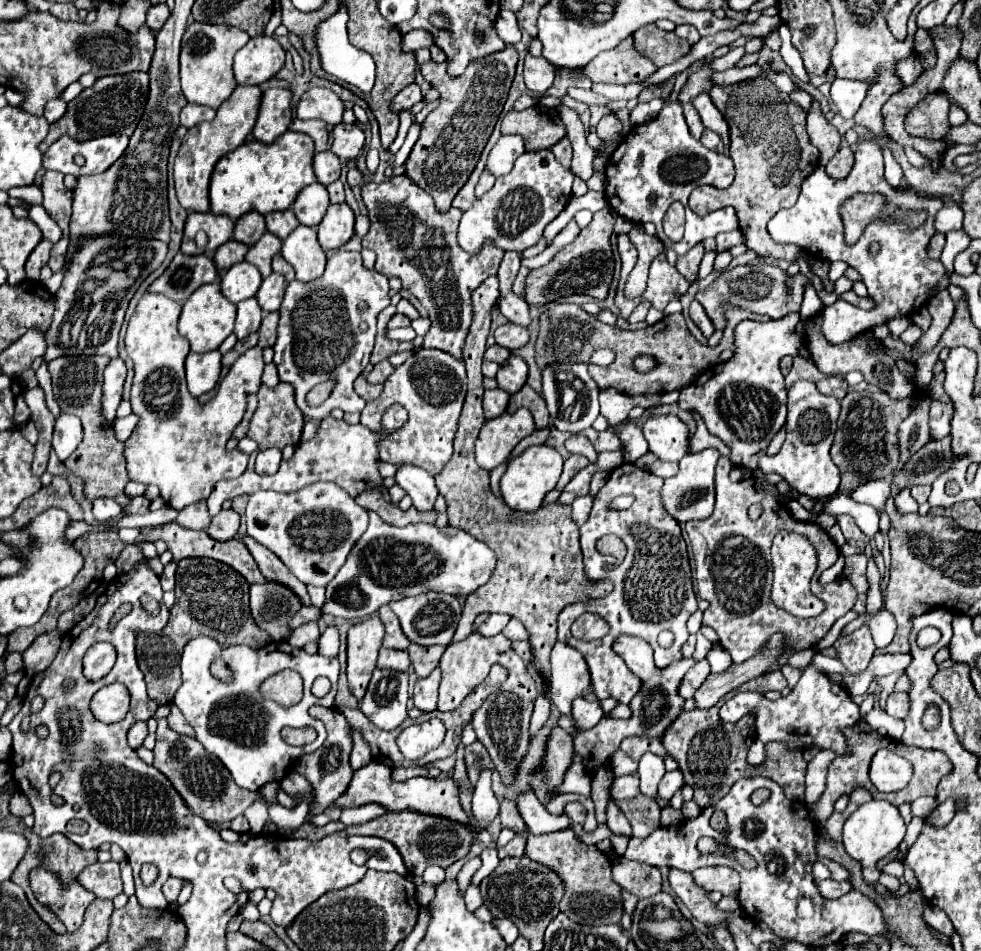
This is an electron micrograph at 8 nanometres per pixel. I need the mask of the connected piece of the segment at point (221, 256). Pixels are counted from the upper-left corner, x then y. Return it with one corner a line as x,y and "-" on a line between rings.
228,240
226,244
222,244
214,254
214,264
218,268
218,276
222,278
230,270
230,266
234,266
236,262
242,262
246,252
248,252
248,248
236,240

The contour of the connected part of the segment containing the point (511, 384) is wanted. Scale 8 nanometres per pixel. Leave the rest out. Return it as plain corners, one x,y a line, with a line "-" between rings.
510,356
498,370
496,380
498,380
498,388
506,390
508,394
516,394
524,384
526,384
526,376
528,376
528,366
520,356

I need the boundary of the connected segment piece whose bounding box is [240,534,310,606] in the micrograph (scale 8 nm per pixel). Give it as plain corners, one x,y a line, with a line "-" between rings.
244,534
244,536
240,536
240,538
242,538
242,542
248,546
250,554
254,556
260,572
262,572
268,580
276,580
276,582
292,588
292,590
300,596
300,600
304,600
306,606
310,604
306,586
300,584
300,580
296,580
296,576
292,576
292,572
288,572
288,568
284,568
284,562
282,562
276,554
272,554
268,548
264,548
264,546
258,544
256,540
252,540
248,534

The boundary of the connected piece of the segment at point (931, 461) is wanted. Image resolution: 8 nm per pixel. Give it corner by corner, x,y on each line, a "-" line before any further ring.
948,434
942,440
924,444
916,454
912,454
912,458
904,464
904,468
898,470
896,476
892,476
892,484
898,486
898,490
920,484
932,484
956,460
950,442
952,436

